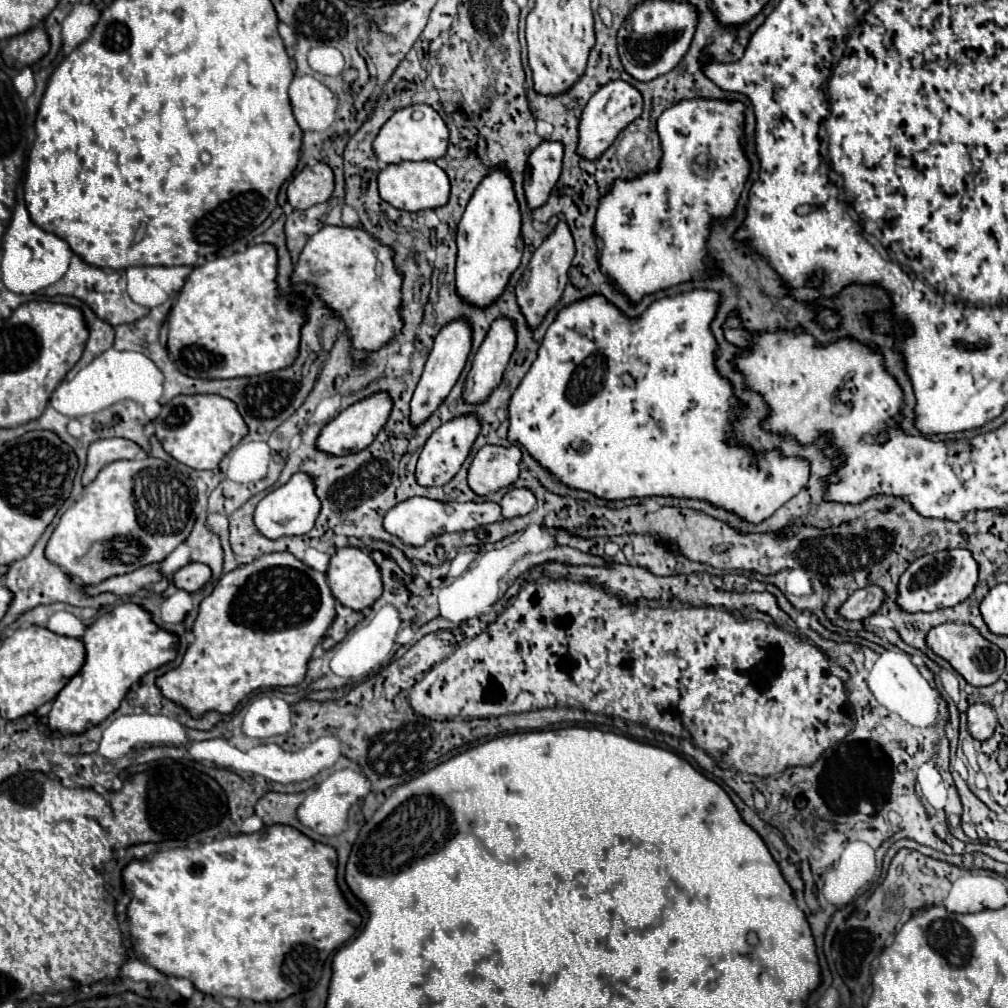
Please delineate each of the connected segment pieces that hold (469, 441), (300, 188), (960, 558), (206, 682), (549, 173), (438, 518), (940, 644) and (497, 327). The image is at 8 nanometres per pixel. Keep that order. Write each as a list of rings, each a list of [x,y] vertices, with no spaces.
[[[458,415],[446,423],[442,423],[426,441],[420,459],[418,459],[418,467],[416,467],[416,479],[420,485],[424,487],[432,487],[432,485],[446,485],[462,467],[462,463],[466,461],[476,437],[480,433],[480,419],[478,415]]]
[[[326,163],[304,167],[288,185],[288,201],[294,209],[308,209],[330,199],[334,191],[334,173]]]
[[[950,549],[916,559],[898,585],[898,605],[908,613],[936,611],[962,603],[978,583],[978,563],[968,549]]]
[[[268,553],[268,555],[262,555],[258,557],[254,563],[248,563],[248,565],[240,565],[238,569],[226,573],[214,587],[212,595],[208,595],[202,603],[200,603],[200,613],[198,613],[198,619],[194,623],[194,643],[188,647],[186,655],[184,655],[184,661],[178,669],[172,669],[168,671],[166,675],[158,677],[158,687],[162,689],[164,697],[168,697],[170,701],[182,705],[184,709],[188,709],[188,713],[192,717],[202,717],[206,711],[220,711],[220,713],[232,713],[234,707],[244,699],[248,697],[252,691],[256,689],[262,689],[262,687],[290,687],[290,685],[298,685],[304,681],[304,675],[306,675],[306,665],[312,657],[312,651],[314,647],[320,643],[320,639],[326,635],[326,631],[330,629],[334,617],[336,617],[336,599],[328,587],[328,581],[326,581],[326,575],[320,573],[320,571],[314,571],[310,569],[308,565],[304,565],[300,559],[296,559],[292,553]]]
[[[542,141],[530,155],[528,175],[524,183],[530,209],[536,209],[548,201],[552,187],[562,171],[564,145],[560,141]]]
[[[412,497],[412,499],[398,503],[396,507],[392,507],[386,513],[384,529],[392,535],[398,535],[404,543],[418,547],[418,545],[424,545],[428,541],[428,537],[438,537],[442,533],[454,533],[454,531],[468,531],[468,529],[476,529],[476,527],[488,525],[488,523],[496,523],[502,517],[500,511],[502,511],[500,505],[492,503],[492,501],[442,503],[442,501],[428,499],[428,497]]]
[[[942,623],[934,629],[930,629],[928,633],[928,645],[930,649],[944,657],[970,685],[974,687],[984,687],[984,685],[992,685],[1000,679],[1000,675],[1004,673],[1004,667],[1006,667],[1006,657],[1004,657],[1004,651],[986,641],[972,625],[960,625],[960,623]]]
[[[500,317],[490,325],[490,331],[480,345],[472,369],[464,383],[464,399],[468,403],[482,403],[488,399],[492,389],[502,381],[502,373],[516,349],[514,321]]]

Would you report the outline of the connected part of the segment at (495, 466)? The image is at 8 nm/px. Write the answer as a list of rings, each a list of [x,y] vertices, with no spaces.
[[[484,445],[468,469],[468,483],[478,495],[494,493],[512,485],[520,475],[522,453],[516,445]]]

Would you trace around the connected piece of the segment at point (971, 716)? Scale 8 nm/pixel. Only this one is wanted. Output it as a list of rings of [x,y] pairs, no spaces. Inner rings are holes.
[[[974,703],[968,709],[968,731],[974,739],[986,741],[994,735],[996,729],[996,713],[986,703]]]

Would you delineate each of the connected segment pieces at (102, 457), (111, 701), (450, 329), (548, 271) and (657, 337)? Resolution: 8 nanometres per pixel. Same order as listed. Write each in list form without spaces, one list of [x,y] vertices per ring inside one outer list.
[[[120,437],[98,439],[88,449],[88,463],[86,463],[82,483],[84,485],[92,483],[96,479],[96,475],[100,473],[100,469],[106,467],[108,463],[114,463],[120,459],[136,459],[140,451],[142,451],[142,447],[138,443],[132,443],[130,439],[120,439]]]
[[[122,603],[110,613],[98,617],[86,629],[82,641],[86,645],[86,663],[58,693],[54,707],[48,713],[48,725],[60,733],[82,733],[90,725],[104,721],[118,709],[134,683],[138,683],[146,673],[174,661],[180,647],[178,635],[160,629],[152,621],[152,615],[136,603]]]
[[[452,319],[450,323],[446,323],[438,331],[438,335],[434,339],[434,347],[432,347],[428,361],[426,361],[426,367],[424,367],[424,373],[420,377],[420,383],[418,383],[414,397],[412,397],[412,403],[410,403],[412,425],[424,423],[438,409],[438,405],[446,399],[446,395],[452,391],[452,387],[456,385],[456,381],[466,365],[470,347],[472,347],[472,329],[470,329],[470,323],[466,319]]]
[[[558,221],[556,229],[544,239],[544,243],[534,251],[528,271],[522,275],[520,283],[516,285],[516,297],[518,297],[518,305],[528,321],[530,327],[538,327],[540,321],[544,319],[544,315],[548,313],[550,307],[554,307],[568,283],[568,269],[572,263],[572,255],[576,253],[574,247],[574,239],[570,233],[570,227],[566,221]]]
[[[694,289],[688,293],[680,293],[674,297],[664,297],[652,301],[646,311],[640,317],[626,317],[616,305],[612,305],[604,295],[588,295],[584,299],[578,299],[566,307],[560,309],[552,325],[548,327],[544,341],[538,349],[536,361],[530,365],[528,373],[520,381],[518,389],[514,391],[510,399],[510,429],[508,439],[512,443],[520,443],[528,449],[528,453],[538,459],[556,479],[566,483],[572,489],[590,491],[602,499],[628,499],[628,497],[652,497],[652,495],[674,495],[674,497],[688,497],[688,499],[704,499],[712,505],[724,507],[728,511],[734,511],[736,515],[744,517],[750,523],[760,523],[768,519],[778,507],[782,507],[788,499],[792,499],[810,477],[810,463],[800,457],[784,457],[780,451],[768,451],[756,457],[754,451],[748,447],[730,443],[728,437],[732,435],[734,427],[734,411],[742,407],[742,401],[734,395],[732,383],[722,377],[716,369],[714,351],[718,347],[710,323],[716,317],[716,309],[720,303],[720,293],[710,289]]]

